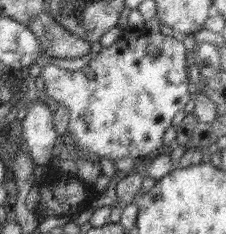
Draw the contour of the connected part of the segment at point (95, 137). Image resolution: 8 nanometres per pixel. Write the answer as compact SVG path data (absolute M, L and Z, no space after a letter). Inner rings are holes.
M124 29L123 35L120 39L117 39L111 47L100 48L97 51L94 51L93 55L87 59L86 61L87 70L93 71L91 76L87 76L87 74L83 73L80 70L65 70L65 68L61 68L56 66L55 64L50 64L47 66L42 66L43 70L40 74L40 77L45 81L45 91L47 97L49 97L50 102L53 106L63 105L69 109L69 123L67 130L71 133L71 137L75 141L75 145L77 145L76 149L78 150L78 154L83 153L93 153L93 155L97 155L97 157L105 157L105 159L111 159L111 161L117 161L117 159L123 159L123 157L131 157L135 162L142 160L146 161L152 158L155 154L161 152L161 147L163 147L163 135L165 135L165 130L167 127L171 126L173 123L172 119L175 117L175 114L180 110L184 109L185 105L189 101L189 82L187 79L187 73L189 72L188 68L190 67L190 56L189 52L185 49L184 43L181 37L169 37L169 35L164 35L161 32L151 33L146 31L145 29L137 29L137 30L127 30ZM147 47L152 47L157 49L156 52L159 52L156 56L153 54L148 54Z

